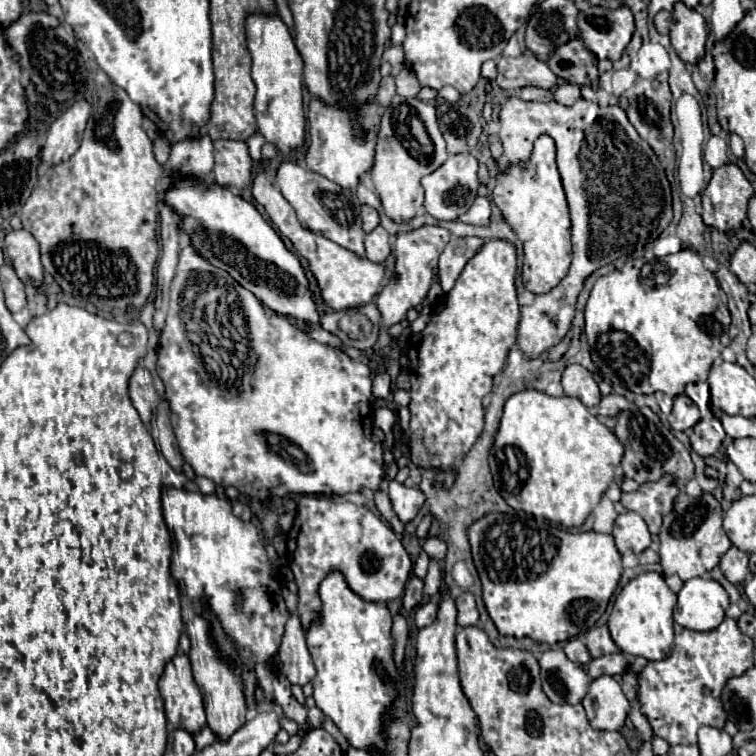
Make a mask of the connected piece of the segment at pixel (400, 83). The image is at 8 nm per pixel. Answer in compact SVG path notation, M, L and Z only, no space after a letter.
M401 71L395 77L395 81L397 81L397 93L401 97L415 97L419 93L419 89L421 89L421 85L419 85L413 71Z

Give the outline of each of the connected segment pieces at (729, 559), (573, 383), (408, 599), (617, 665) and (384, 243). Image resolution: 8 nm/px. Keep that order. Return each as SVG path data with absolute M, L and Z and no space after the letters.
M731 547L723 557L721 557L721 571L723 575L735 585L735 583L743 583L747 579L747 573L749 573L749 567L747 567L747 561L749 561L749 555L739 551L737 547Z
M581 365L565 367L561 383L563 383L565 395L579 399L585 407L599 405L599 401L601 401L599 387L597 387L593 375L585 367L581 367Z
M411 577L405 585L405 595L403 595L403 607L407 611L413 611L419 603L423 601L423 581L419 577Z
M611 653L597 659L591 659L587 673L595 679L601 675L621 675L627 671L627 659L623 653Z
M379 225L371 233L365 235L365 249L367 249L367 259L373 263L383 263L391 255L391 245L389 245L389 233Z

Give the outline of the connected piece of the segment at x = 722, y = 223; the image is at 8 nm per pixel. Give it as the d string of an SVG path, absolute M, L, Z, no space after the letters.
M727 163L727 165L715 169L707 189L701 195L703 197L703 209L701 209L703 223L709 227L715 227L721 233L735 235L743 227L743 221L747 219L747 203L753 195L755 195L755 191L753 191L751 183L747 181L747 177L741 173L741 169L737 165Z

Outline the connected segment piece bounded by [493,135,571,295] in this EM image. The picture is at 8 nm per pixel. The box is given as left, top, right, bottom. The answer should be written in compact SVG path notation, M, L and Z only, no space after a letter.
M541 135L535 141L535 149L531 153L531 161L527 171L521 171L519 167L511 167L507 173L499 173L493 189L493 203L501 209L505 221L513 227L517 237L523 243L523 285L527 291L539 295L549 293L569 271L571 267L571 223L569 223L569 209L565 201L565 193L561 187L559 171L555 165L555 145L551 137Z

